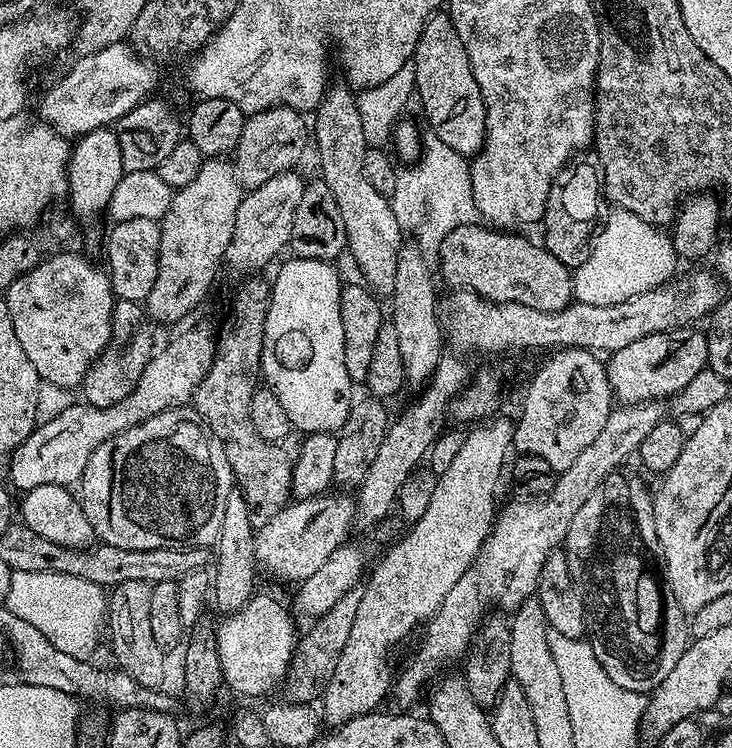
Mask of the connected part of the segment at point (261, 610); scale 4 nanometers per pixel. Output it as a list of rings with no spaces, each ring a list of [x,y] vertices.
[[[253,595],[237,612],[225,615],[216,630],[216,645],[224,671],[224,684],[232,687],[240,696],[264,696],[271,688],[279,689],[288,675],[288,663],[296,651],[298,631],[292,625],[288,612],[272,596]]]

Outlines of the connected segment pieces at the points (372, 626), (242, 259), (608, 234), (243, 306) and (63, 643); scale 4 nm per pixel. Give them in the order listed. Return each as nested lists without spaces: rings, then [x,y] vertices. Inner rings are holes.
[[[492,418],[479,426],[473,427],[464,437],[462,451],[454,457],[450,470],[437,475],[437,486],[431,501],[427,504],[426,514],[408,528],[409,532],[381,558],[376,569],[367,577],[363,585],[362,602],[358,602],[358,610],[354,614],[354,626],[350,626],[350,638],[346,638],[346,646],[342,646],[342,654],[338,658],[338,666],[334,666],[334,674],[328,679],[323,690],[322,720],[329,729],[341,728],[346,722],[358,718],[367,712],[375,712],[381,707],[384,699],[389,699],[390,689],[394,684],[394,668],[388,665],[388,655],[399,640],[404,640],[416,627],[423,625],[436,615],[442,606],[446,594],[466,574],[466,570],[476,560],[476,555],[484,546],[485,540],[492,533],[492,525],[496,519],[496,487],[500,484],[500,471],[504,468],[504,459],[508,456],[508,448],[513,447],[513,421]]]
[[[296,170],[283,172],[241,195],[238,214],[234,218],[234,234],[224,255],[227,267],[244,272],[240,274],[256,274],[259,268],[266,267],[280,251],[288,248],[288,239],[292,236],[294,226],[294,210],[298,210],[305,185],[298,173]]]
[[[617,211],[616,220],[607,221],[596,236],[590,258],[574,269],[572,294],[575,303],[610,306],[634,298],[634,294],[649,292],[654,286],[652,263],[656,260],[657,229],[629,212]]]
[[[260,278],[241,279],[244,281],[237,286],[232,305],[228,308],[228,317],[220,328],[220,336],[218,332],[215,337],[216,353],[212,365],[196,387],[191,403],[200,421],[224,444],[226,462],[230,462],[235,487],[244,495],[249,509],[257,517],[267,518],[278,514],[290,503],[294,456],[284,449],[283,443],[262,438],[262,434],[254,430],[254,422],[246,411],[244,379],[261,371],[260,355],[270,295],[269,281],[256,279]]]
[[[13,572],[10,578],[10,594],[6,606],[22,622],[38,626],[58,650],[70,654],[70,658],[92,660],[96,647],[102,644],[102,621],[106,616],[106,592],[103,587],[86,578],[68,573]],[[101,632],[101,636],[100,636]]]

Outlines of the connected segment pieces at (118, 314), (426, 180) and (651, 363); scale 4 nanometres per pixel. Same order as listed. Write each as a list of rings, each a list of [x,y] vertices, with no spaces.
[[[116,300],[113,303],[112,333],[108,345],[84,376],[82,393],[87,403],[96,408],[109,408],[131,394],[134,386],[138,386],[138,378],[142,378],[142,370],[146,370],[146,362],[150,362],[153,352],[157,351],[155,330],[143,303],[129,300]]]
[[[428,134],[423,137],[418,162],[397,171],[394,194],[390,197],[394,218],[398,218],[405,233],[416,236],[415,243],[425,253],[439,253],[450,230],[458,230],[458,226],[470,226],[481,219],[474,202],[469,167],[466,157],[450,150],[442,138]]]
[[[689,326],[674,332],[650,334],[611,353],[607,357],[606,367],[613,397],[621,405],[650,404],[663,401],[663,396],[671,398],[690,386],[690,382],[694,382],[694,374],[708,367],[708,338],[703,331],[696,330]]]

